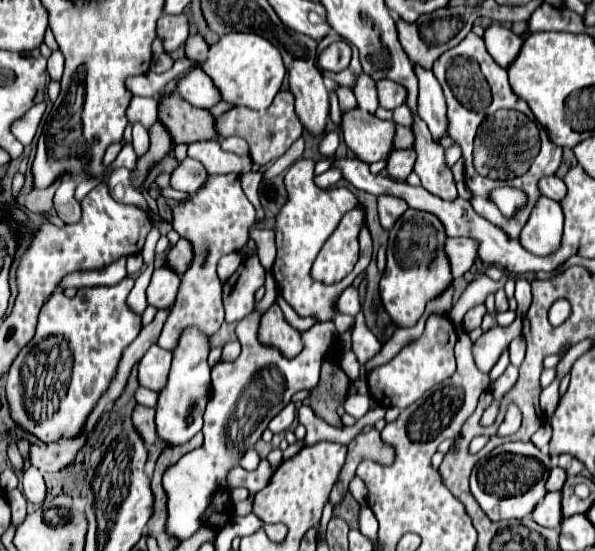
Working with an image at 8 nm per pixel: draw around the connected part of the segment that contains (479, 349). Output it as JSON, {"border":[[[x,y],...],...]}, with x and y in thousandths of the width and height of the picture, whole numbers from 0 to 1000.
{"border":[[[871,575],[871,579],[867,579],[861,590],[854,590],[854,593],[837,593],[837,590],[830,590],[824,601],[810,604],[810,612],[807,612],[807,615],[797,623],[797,630],[793,630],[800,666],[803,666],[807,673],[820,677],[820,673],[834,662],[837,648],[844,644],[844,637],[857,626],[857,619],[874,608],[874,593],[877,593],[877,583],[874,583],[874,575]]]}

